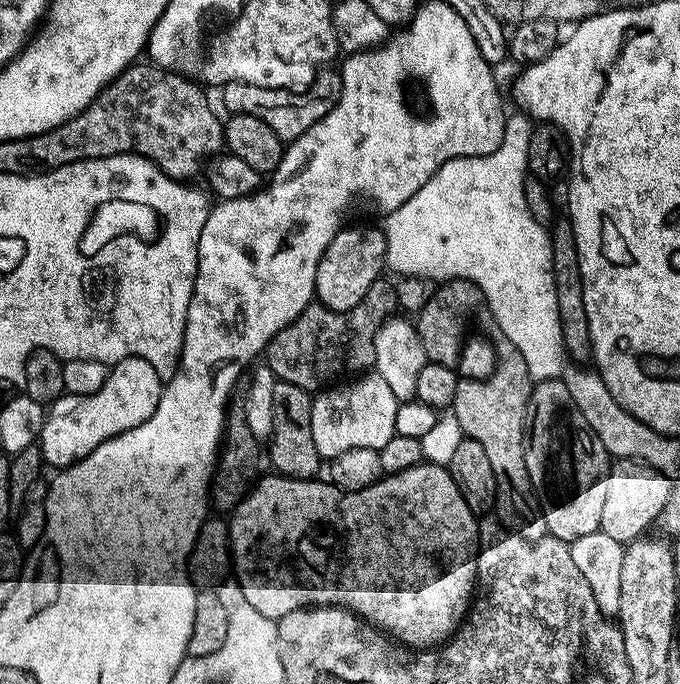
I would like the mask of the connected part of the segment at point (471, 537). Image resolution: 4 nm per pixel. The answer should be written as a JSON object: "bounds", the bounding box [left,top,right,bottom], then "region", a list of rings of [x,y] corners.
{"bounds":[228,462,478,650],"region":[[[421,462],[405,472],[393,472],[357,492],[343,492],[331,482],[320,478],[310,480],[293,480],[287,476],[271,474],[259,481],[249,492],[248,497],[231,513],[228,525],[228,543],[230,545],[230,564],[234,569],[235,583],[239,584],[246,602],[271,620],[281,620],[290,610],[311,608],[313,606],[339,606],[356,613],[362,620],[375,626],[391,639],[416,650],[432,650],[443,645],[464,623],[470,605],[477,591],[476,561],[478,559],[478,540],[476,544],[477,513],[466,506],[466,498],[458,490],[454,478],[447,467],[431,462]]]}

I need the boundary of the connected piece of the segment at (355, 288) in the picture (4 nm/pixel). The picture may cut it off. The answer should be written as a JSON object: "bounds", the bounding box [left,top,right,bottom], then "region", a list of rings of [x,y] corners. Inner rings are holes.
{"bounds":[315,226,386,312],"region":[[[345,226],[340,233],[326,246],[322,258],[318,262],[318,274],[316,275],[315,299],[332,312],[346,312],[362,298],[366,298],[366,290],[374,286],[374,282],[381,279],[385,271],[386,242],[383,231],[376,228],[352,228],[356,226]]]}

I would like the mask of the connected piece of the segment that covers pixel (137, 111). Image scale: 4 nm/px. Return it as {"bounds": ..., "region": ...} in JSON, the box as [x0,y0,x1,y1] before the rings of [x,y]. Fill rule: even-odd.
{"bounds":[108,63,224,181],"region":[[[139,63],[125,68],[108,85],[108,100],[116,100],[116,104],[128,104],[128,116],[132,116],[132,132],[136,132],[136,144],[144,148],[144,159],[151,160],[172,180],[191,181],[192,167],[195,166],[196,160],[207,161],[224,148],[224,126],[221,117],[216,117],[215,110],[208,105],[208,96],[199,83],[196,85],[194,81],[187,80],[176,72],[167,72],[156,64]]]}

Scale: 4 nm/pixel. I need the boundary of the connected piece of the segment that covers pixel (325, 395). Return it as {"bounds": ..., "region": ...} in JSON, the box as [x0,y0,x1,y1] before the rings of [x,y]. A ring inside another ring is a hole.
{"bounds":[310,370,398,462],"region":[[[374,370],[353,380],[356,380],[353,384],[321,391],[312,402],[310,430],[314,430],[314,446],[318,455],[328,462],[338,454],[346,454],[346,450],[378,450],[396,435],[394,418],[398,401],[389,384]]]}

